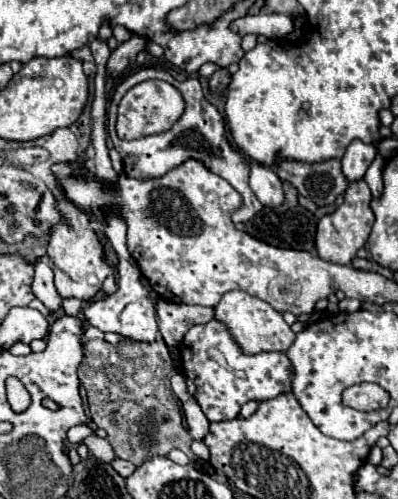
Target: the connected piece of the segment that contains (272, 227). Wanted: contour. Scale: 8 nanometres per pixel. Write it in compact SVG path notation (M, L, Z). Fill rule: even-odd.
M284 183L284 193L286 201L280 207L274 209L262 209L254 219L250 219L244 229L254 235L256 239L262 239L274 247L288 247L288 249L302 249L302 251L314 251L314 233L316 233L316 219L310 211L306 211L298 203L298 191L290 185Z

